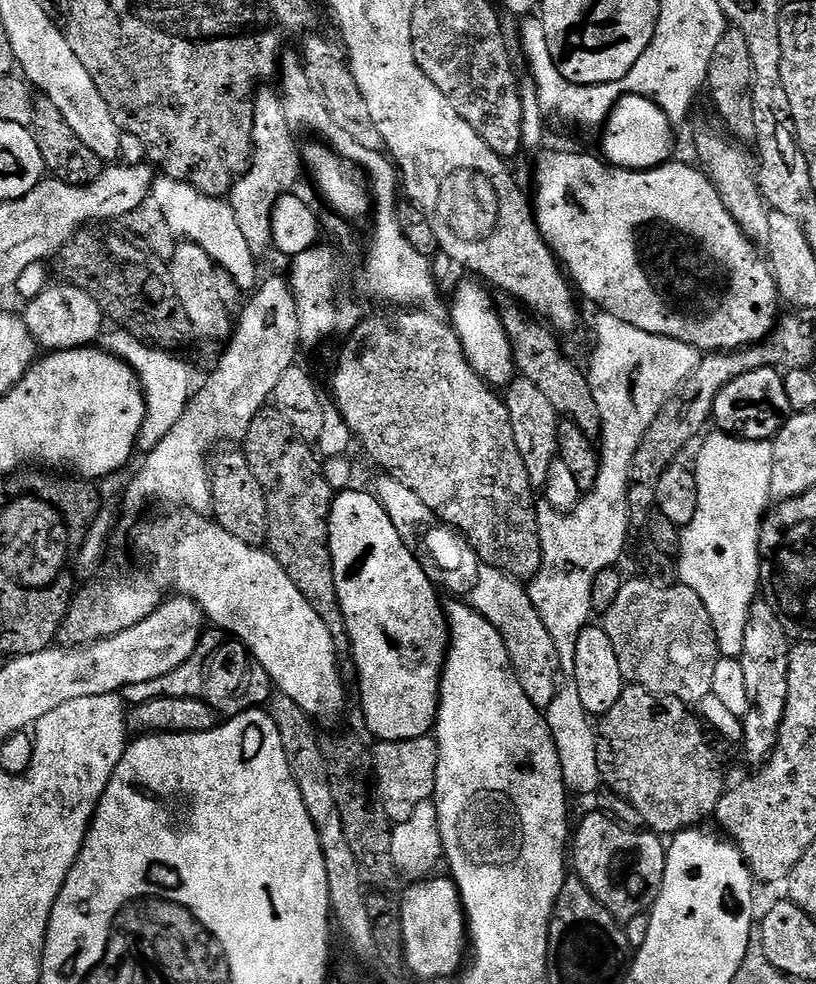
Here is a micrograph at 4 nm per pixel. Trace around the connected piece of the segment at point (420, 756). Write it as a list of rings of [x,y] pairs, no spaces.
[[[431,735],[402,742],[379,741],[372,748],[372,761],[376,771],[376,793],[380,795],[382,806],[393,825],[406,822],[418,805],[433,799],[438,774],[438,746]]]

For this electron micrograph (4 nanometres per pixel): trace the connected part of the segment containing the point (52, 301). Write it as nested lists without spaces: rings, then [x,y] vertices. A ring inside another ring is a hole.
[[[63,282],[53,283],[38,298],[27,301],[22,318],[41,349],[65,352],[71,348],[95,345],[105,331],[106,317],[94,298],[86,290],[78,290]]]

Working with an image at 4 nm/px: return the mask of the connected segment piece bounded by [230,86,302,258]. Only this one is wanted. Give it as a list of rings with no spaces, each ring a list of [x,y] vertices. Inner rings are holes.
[[[272,86],[261,87],[256,93],[252,163],[230,193],[235,221],[257,258],[263,257],[263,252],[272,248],[272,215],[278,198],[289,195],[295,189],[292,187],[300,180],[300,168],[302,172],[296,140],[292,137],[293,121],[288,119],[281,93],[275,87],[268,87]]]

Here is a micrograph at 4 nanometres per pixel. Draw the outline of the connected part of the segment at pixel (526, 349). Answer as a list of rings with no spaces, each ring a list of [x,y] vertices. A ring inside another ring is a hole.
[[[504,298],[504,301],[499,301],[498,311],[502,326],[510,338],[515,371],[519,375],[530,378],[530,382],[534,382],[534,386],[538,386],[538,390],[546,394],[547,400],[554,405],[554,410],[560,413],[563,419],[572,420],[574,426],[582,430],[582,434],[586,434],[594,442],[599,441],[602,414],[598,414],[598,402],[594,402],[594,394],[585,369],[575,368],[571,358],[560,349],[553,329],[548,326],[539,328],[535,324],[537,321],[517,301]]]

